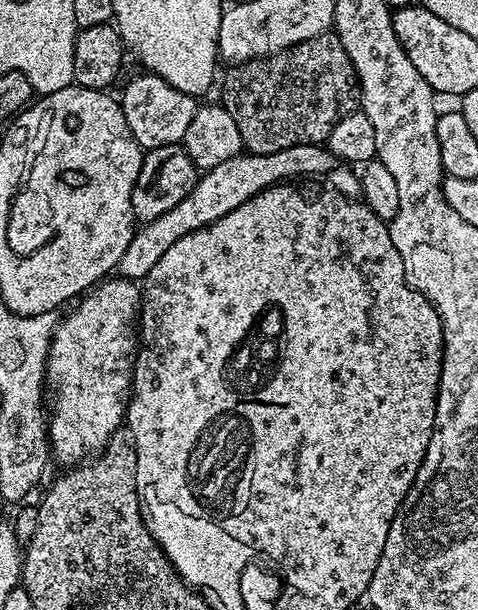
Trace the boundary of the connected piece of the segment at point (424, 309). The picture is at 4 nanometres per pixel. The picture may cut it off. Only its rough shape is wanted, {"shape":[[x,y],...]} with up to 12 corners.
{"shape":[[272,185],[142,281],[136,490],[374,569],[432,438],[388,225]]}

